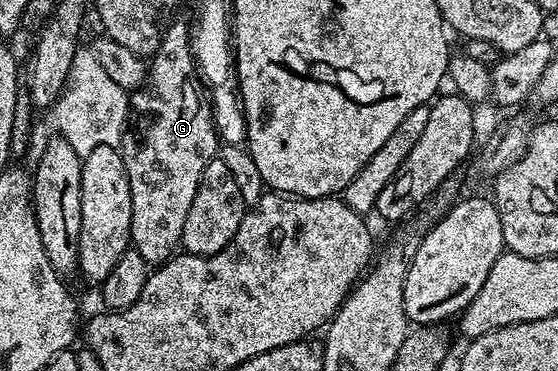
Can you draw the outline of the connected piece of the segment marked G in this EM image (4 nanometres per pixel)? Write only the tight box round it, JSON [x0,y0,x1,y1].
[122,23,221,265]

